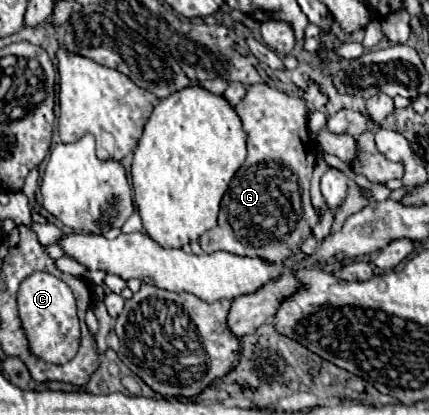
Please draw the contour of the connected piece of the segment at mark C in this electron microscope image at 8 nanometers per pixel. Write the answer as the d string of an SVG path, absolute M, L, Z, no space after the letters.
M36 271L20 283L16 299L18 299L20 325L28 339L28 351L52 365L68 363L76 355L80 343L76 301L70 287L56 275L48 275L46 271Z

